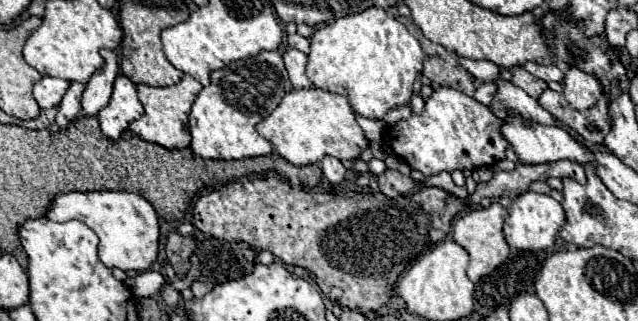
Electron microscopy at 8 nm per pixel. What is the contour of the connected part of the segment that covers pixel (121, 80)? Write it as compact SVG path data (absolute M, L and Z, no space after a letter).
M118 76L114 82L114 92L110 104L98 112L100 128L106 138L118 138L132 120L140 118L144 108L136 96L136 84L126 76Z

